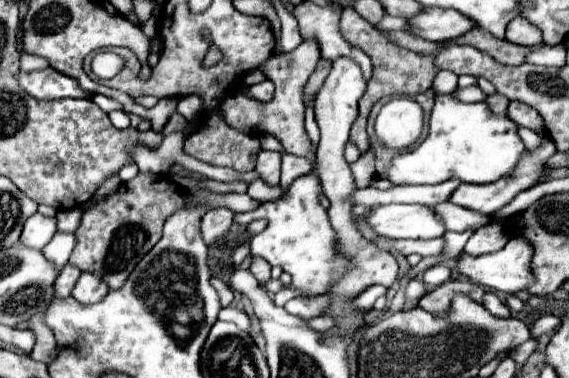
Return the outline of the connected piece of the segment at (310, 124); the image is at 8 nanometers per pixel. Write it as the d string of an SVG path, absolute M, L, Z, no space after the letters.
M314 100L306 106L305 129L312 140L312 144L317 146L320 140L320 130L315 120Z

